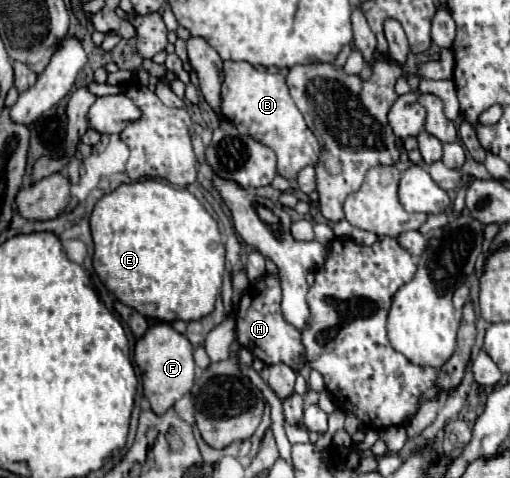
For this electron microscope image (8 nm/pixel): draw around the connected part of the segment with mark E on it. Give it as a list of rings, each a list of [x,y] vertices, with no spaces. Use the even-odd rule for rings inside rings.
[[[142,179],[120,185],[96,203],[90,217],[90,229],[94,239],[96,275],[120,303],[136,309],[148,319],[164,323],[174,323],[178,319],[186,323],[198,321],[212,313],[214,301],[222,291],[224,245],[218,223],[192,193],[160,179]]]

